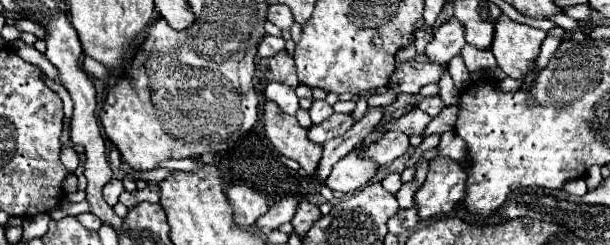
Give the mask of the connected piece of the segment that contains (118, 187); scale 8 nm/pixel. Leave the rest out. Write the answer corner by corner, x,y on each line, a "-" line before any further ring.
110,179
106,185
104,185
104,201
108,205
116,205
118,203
118,195
124,191
122,187
122,181
120,179

